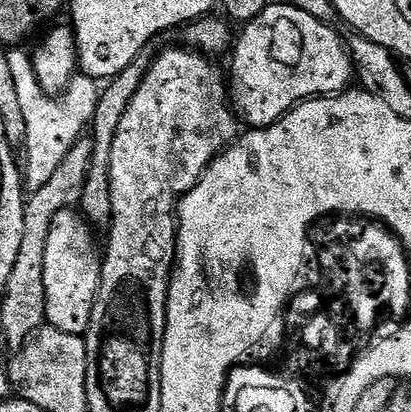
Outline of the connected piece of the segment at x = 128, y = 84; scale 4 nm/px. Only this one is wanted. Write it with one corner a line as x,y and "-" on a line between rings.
144,51
136,55
136,59
120,75
109,78
108,87
105,86
96,103
95,115
92,122
92,140
94,142
94,154
90,160
90,173
84,183
83,197
80,204
80,212
91,226
109,226
112,215
112,191
110,190
110,156
112,155
112,139
116,139
116,131
120,127
120,119
124,119
124,111
128,111
128,103
132,103
132,95
140,87
144,75
150,69
151,54

